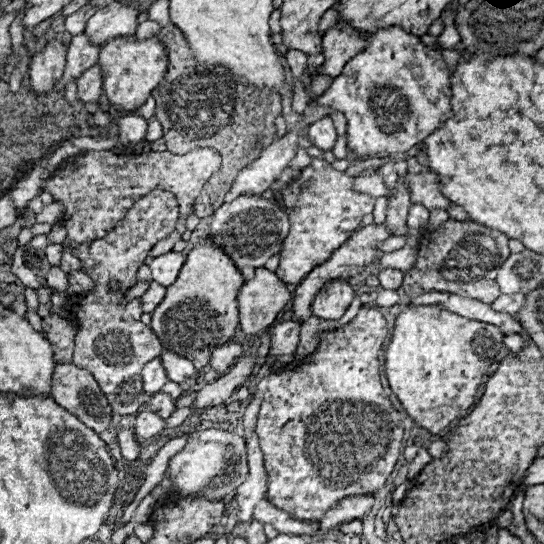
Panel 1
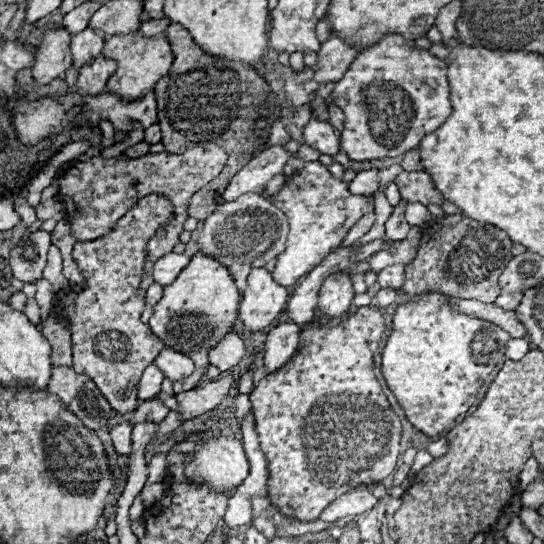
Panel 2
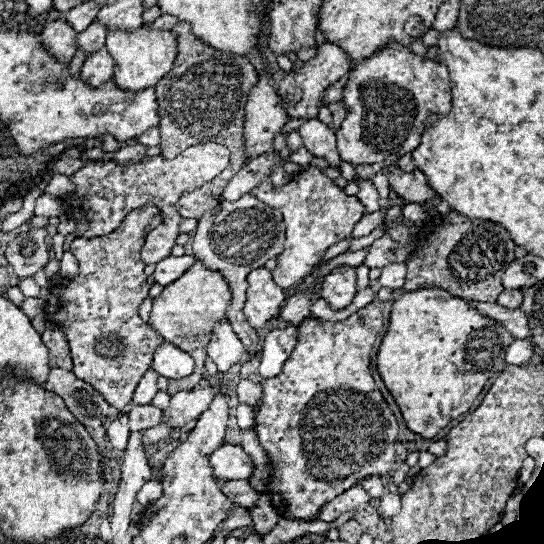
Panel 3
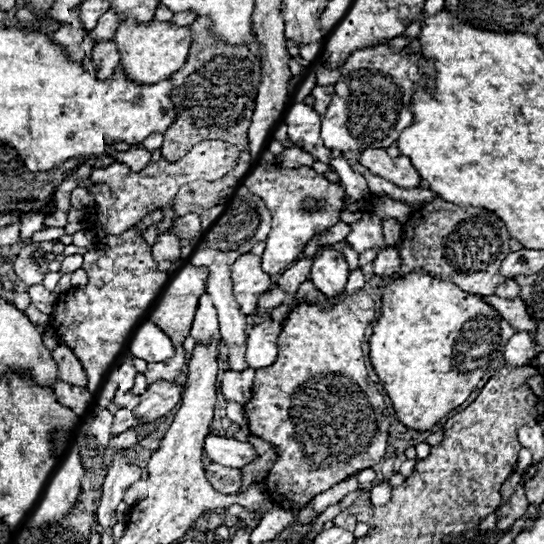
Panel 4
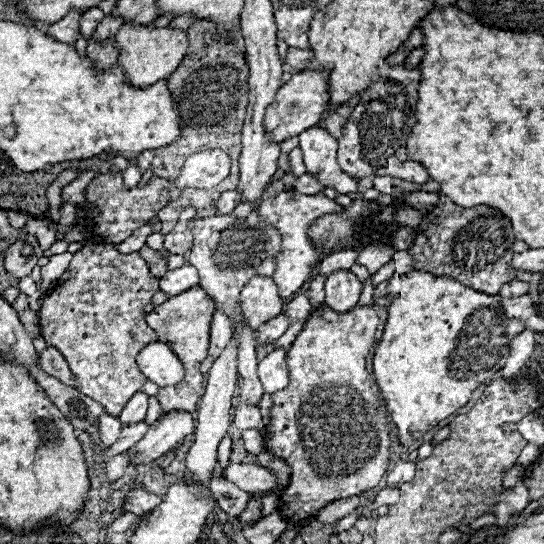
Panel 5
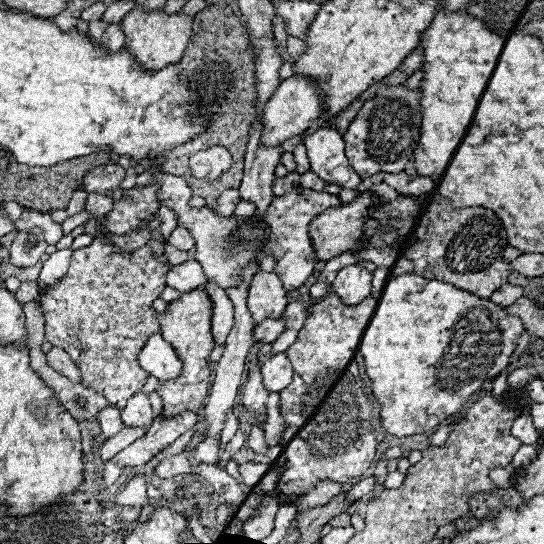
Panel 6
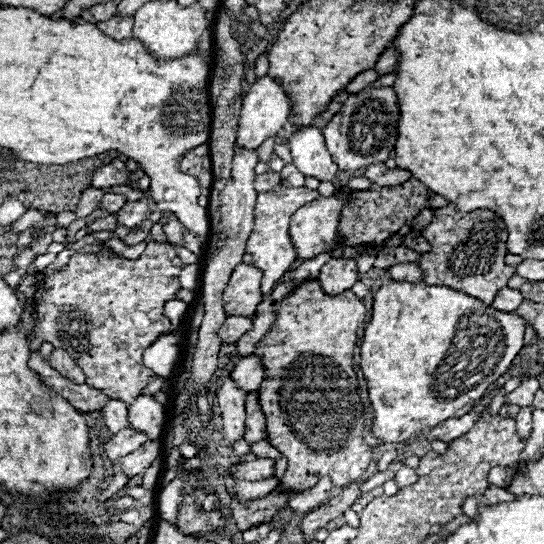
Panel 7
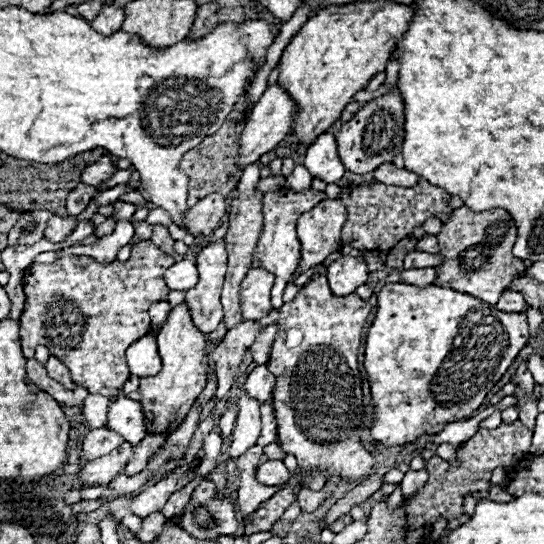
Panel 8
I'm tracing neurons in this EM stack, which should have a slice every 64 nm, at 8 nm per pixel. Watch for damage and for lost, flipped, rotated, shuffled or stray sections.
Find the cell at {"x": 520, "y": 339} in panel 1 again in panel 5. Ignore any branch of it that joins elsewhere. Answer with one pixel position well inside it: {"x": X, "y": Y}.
{"x": 522, "y": 349}

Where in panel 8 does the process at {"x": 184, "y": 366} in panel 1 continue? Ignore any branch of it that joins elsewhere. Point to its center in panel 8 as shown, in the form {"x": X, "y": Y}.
{"x": 143, "y": 357}

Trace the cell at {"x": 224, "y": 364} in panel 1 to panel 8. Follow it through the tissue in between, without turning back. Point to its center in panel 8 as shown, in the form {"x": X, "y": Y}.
{"x": 204, "y": 300}

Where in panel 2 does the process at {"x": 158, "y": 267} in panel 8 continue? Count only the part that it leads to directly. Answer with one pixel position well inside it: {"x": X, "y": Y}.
{"x": 110, "y": 345}

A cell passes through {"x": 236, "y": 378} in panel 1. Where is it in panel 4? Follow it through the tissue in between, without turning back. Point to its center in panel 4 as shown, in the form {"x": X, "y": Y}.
{"x": 161, "y": 397}

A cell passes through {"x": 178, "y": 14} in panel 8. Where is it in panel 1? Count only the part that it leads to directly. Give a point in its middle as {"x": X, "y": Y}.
{"x": 132, "y": 67}

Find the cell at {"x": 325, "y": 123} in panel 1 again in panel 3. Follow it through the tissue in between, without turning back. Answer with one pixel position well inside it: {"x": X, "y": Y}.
{"x": 318, "y": 139}

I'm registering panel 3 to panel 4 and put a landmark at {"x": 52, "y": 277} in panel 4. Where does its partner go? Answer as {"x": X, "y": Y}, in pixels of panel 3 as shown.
{"x": 41, "y": 264}

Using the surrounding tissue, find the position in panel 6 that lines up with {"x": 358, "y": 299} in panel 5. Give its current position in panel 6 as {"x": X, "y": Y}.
{"x": 366, "y": 296}

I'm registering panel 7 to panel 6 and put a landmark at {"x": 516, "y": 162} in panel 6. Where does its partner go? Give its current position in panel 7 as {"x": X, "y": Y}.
{"x": 517, "y": 166}

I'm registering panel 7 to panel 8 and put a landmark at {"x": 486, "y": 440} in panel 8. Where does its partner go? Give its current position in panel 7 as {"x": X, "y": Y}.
{"x": 480, "y": 439}

